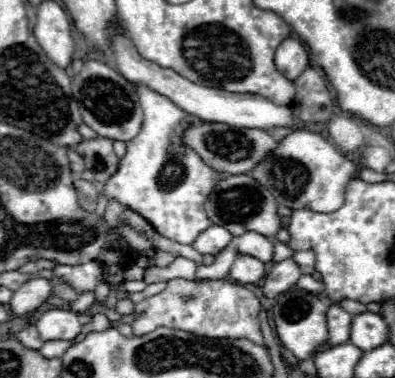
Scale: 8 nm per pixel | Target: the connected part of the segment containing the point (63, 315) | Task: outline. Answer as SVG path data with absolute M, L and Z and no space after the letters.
M47 309L35 323L41 341L53 339L75 339L81 333L81 321L75 311L69 309Z

